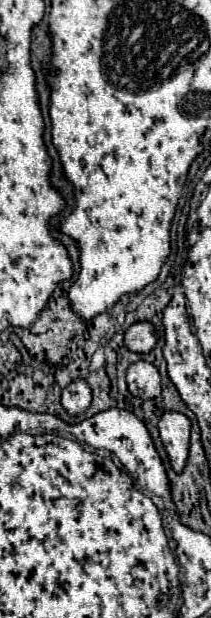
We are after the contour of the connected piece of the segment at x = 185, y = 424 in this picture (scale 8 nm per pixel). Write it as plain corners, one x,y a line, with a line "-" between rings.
165,411
161,421
159,421
159,435
165,445
165,451
169,453
171,467
175,471
181,471
187,453
189,453
189,431
191,431
191,421
179,413
179,411

